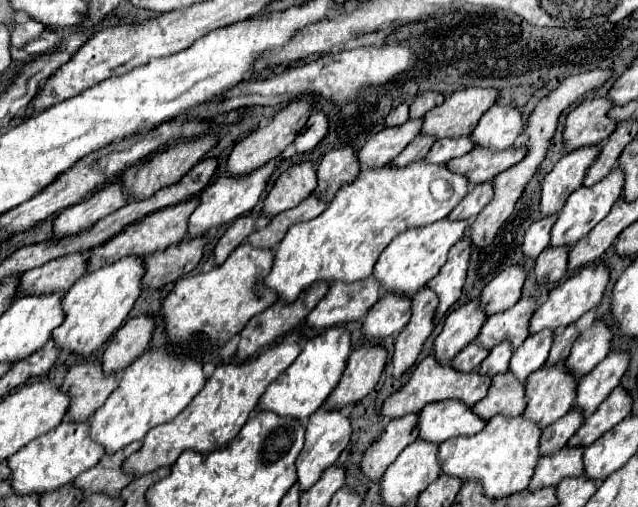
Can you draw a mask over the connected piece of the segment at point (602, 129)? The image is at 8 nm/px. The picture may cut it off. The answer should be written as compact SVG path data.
M595 97L569 111L563 129L565 151L571 153L581 147L601 145L615 131L615 121L607 117L609 109L611 101L607 97Z

